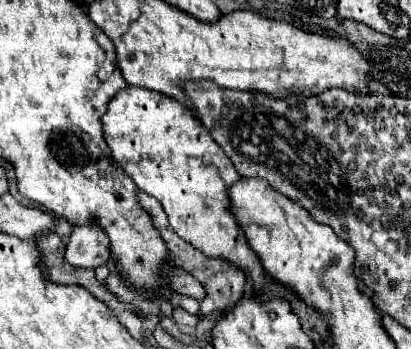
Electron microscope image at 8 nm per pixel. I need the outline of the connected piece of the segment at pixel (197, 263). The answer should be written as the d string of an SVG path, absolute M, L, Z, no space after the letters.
M138 191L138 197L140 197L140 201L142 201L142 207L146 207L146 209L152 213L154 225L158 225L158 229L160 229L160 233L162 233L162 237L164 237L168 249L170 249L170 259L172 259L178 267L182 267L184 271L188 271L190 275L194 275L194 277L204 285L204 289L206 289L206 299L200 303L201 318L205 319L210 316L210 313L222 311L222 309L226 309L226 307L236 305L236 303L242 299L242 295L244 295L246 275L244 275L240 269L232 267L228 261L208 257L208 255L204 255L200 249L194 249L188 241L180 239L176 233L168 233L166 213L158 207L158 201L156 201L154 197L142 193L142 191Z

